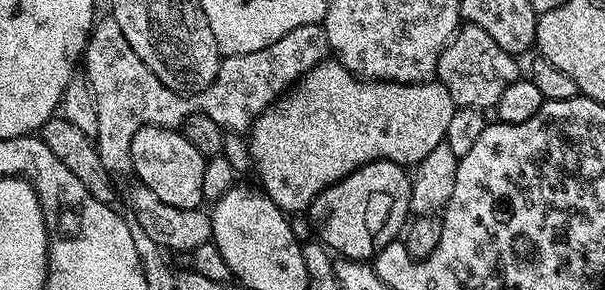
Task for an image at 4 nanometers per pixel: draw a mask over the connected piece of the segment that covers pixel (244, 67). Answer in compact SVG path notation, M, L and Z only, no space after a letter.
M106 16L106 18L99 17L95 21L94 27L90 29L90 38L86 42L86 53L84 55L84 77L88 85L90 85L90 91L94 93L94 99L96 100L96 116L100 120L100 128L98 129L98 136L96 139L96 145L98 148L98 155L100 160L104 160L104 168L108 168L112 172L118 172L118 170L131 169L130 165L130 145L132 144L132 136L136 136L136 132L142 126L168 126L171 128L181 127L182 123L186 121L186 118L194 114L208 115L210 119L215 120L220 124L225 131L234 131L243 133L249 131L253 125L256 117L261 115L263 111L270 105L278 100L286 91L289 91L295 82L297 82L303 75L311 70L314 66L318 65L327 59L330 49L327 44L327 32L323 23L312 23L300 25L298 28L294 28L287 35L282 36L280 40L276 40L276 44L270 44L267 48L262 48L259 52L250 52L244 54L231 54L225 55L218 63L217 74L213 78L213 84L205 87L203 91L195 91L192 94L184 95L177 94L172 88L168 88L156 77L153 77L149 70L143 67L140 56L136 56L136 52L132 52L132 48L128 44L128 40L124 40L124 32L120 32L120 24L116 24L116 20L112 16Z

